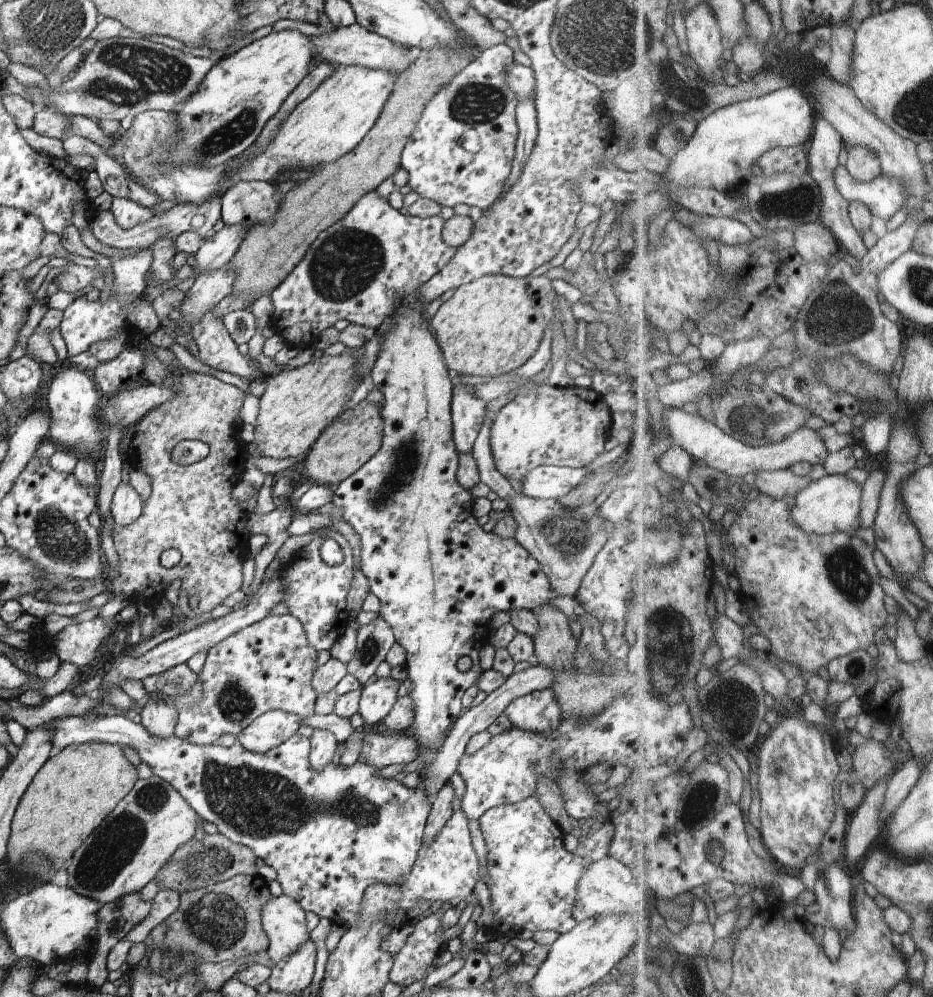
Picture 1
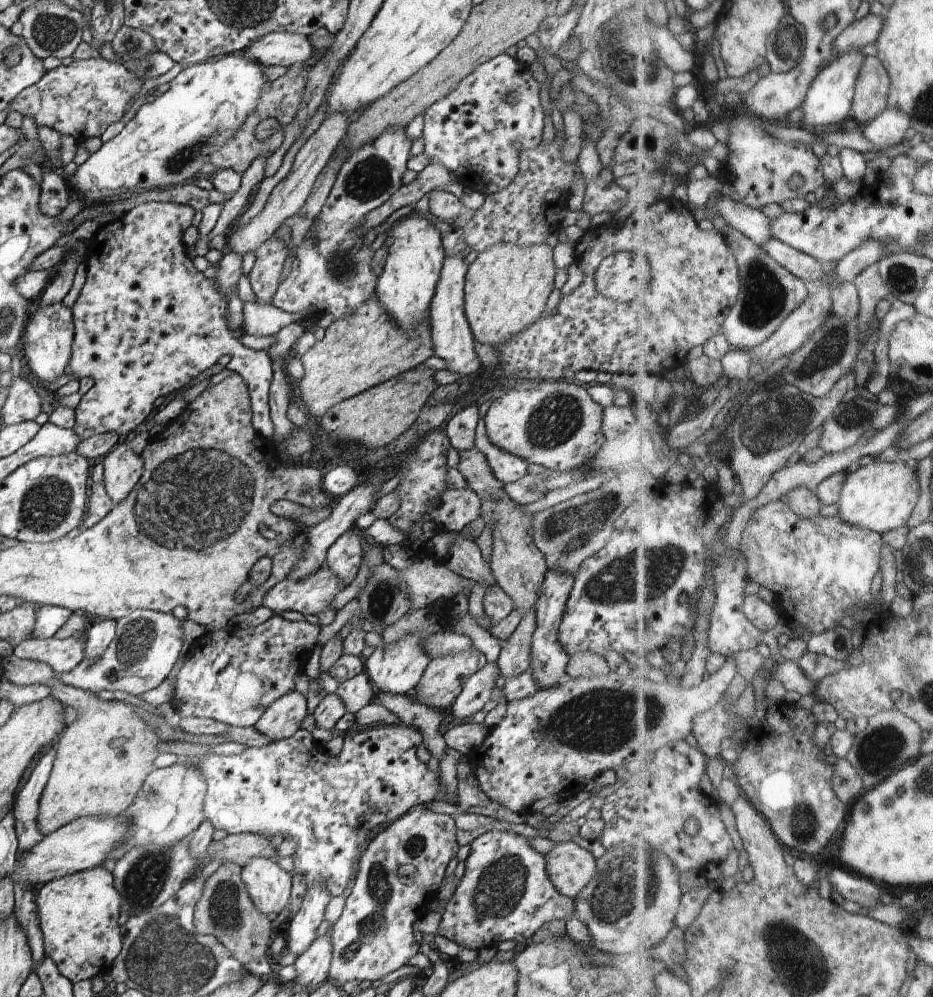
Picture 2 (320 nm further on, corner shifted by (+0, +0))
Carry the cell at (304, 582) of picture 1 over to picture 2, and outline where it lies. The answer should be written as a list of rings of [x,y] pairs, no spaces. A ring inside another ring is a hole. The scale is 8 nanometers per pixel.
[[[348,529],[328,549],[324,564],[329,566],[335,577],[340,578],[345,588],[353,582],[361,567],[363,555],[361,541],[354,530]]]

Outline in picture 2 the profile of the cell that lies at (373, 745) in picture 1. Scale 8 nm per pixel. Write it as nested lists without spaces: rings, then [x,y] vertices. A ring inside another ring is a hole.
[[[465,721],[453,728],[444,730],[445,741],[448,747],[459,750],[462,755],[468,755],[472,749],[477,749],[488,736],[491,728],[478,723]]]

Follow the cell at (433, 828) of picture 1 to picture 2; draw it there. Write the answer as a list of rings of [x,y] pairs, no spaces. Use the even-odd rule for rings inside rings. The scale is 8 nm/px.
[[[376,690],[372,701],[380,703],[397,714],[402,721],[420,731],[423,743],[429,748],[431,756],[441,759],[447,746],[444,725],[448,718],[444,716],[444,710],[424,703],[414,703],[408,696],[380,690]]]

